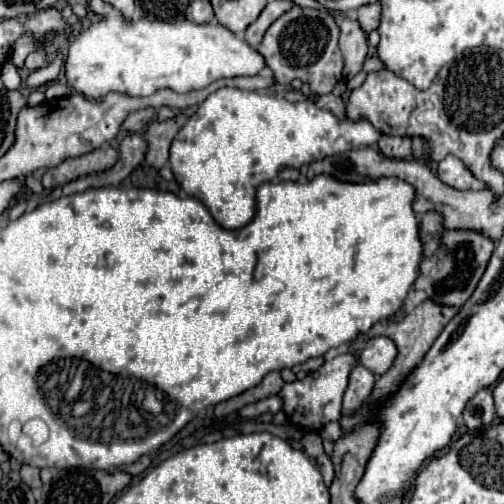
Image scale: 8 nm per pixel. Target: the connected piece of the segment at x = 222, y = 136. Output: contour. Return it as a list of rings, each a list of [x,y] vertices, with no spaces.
[[[221,88],[213,92],[199,110],[189,118],[189,122],[179,130],[171,144],[169,166],[173,170],[179,186],[193,198],[201,200],[211,216],[227,230],[243,228],[251,222],[255,214],[255,192],[263,182],[273,180],[285,166],[301,168],[303,164],[317,162],[321,158],[347,152],[359,146],[371,146],[379,140],[381,132],[373,128],[367,120],[351,122],[339,120],[331,112],[317,108],[313,102],[287,102],[261,92]]]

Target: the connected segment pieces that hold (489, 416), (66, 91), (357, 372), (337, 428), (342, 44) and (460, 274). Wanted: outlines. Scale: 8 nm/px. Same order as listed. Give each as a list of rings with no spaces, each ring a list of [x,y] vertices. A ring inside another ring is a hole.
[[[489,388],[479,390],[465,406],[463,410],[463,420],[469,430],[483,430],[489,428],[495,418],[495,406],[493,406],[493,396]]]
[[[51,84],[49,88],[47,88],[47,92],[45,92],[45,96],[47,96],[47,100],[55,100],[55,98],[63,98],[63,96],[71,96],[73,94],[73,90],[71,90],[71,86],[67,86],[67,84]]]
[[[357,364],[353,368],[353,372],[351,372],[349,386],[347,386],[347,392],[343,396],[343,410],[341,410],[341,414],[343,416],[353,416],[369,400],[373,384],[375,384],[373,372],[369,372],[365,366]]]
[[[337,420],[337,422],[329,422],[329,424],[325,424],[323,430],[321,430],[321,438],[323,438],[323,440],[337,442],[341,436],[343,436],[343,428],[341,428],[339,420]]]
[[[337,14],[335,16],[335,22],[337,26],[341,28],[341,36],[339,36],[339,48],[343,52],[343,58],[345,58],[345,68],[343,68],[343,74],[347,78],[353,78],[361,66],[363,66],[363,60],[367,56],[367,34],[365,30],[361,28],[359,20],[355,18],[349,18],[345,14]]]
[[[445,230],[435,256],[425,258],[421,262],[421,274],[415,280],[415,288],[425,290],[431,300],[437,300],[437,304],[461,308],[469,300],[469,296],[473,294],[477,282],[481,280],[493,250],[495,250],[493,240],[489,240],[487,236],[481,236],[479,232]]]

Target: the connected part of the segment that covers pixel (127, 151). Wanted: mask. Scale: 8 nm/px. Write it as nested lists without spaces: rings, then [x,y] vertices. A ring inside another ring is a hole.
[[[129,134],[123,138],[121,142],[121,150],[119,150],[119,162],[101,174],[91,174],[91,176],[81,176],[65,186],[55,188],[51,194],[47,194],[43,198],[43,202],[51,202],[51,200],[59,200],[63,196],[73,196],[79,192],[85,192],[89,188],[107,188],[107,186],[119,186],[143,160],[147,154],[147,140],[143,134]]]

